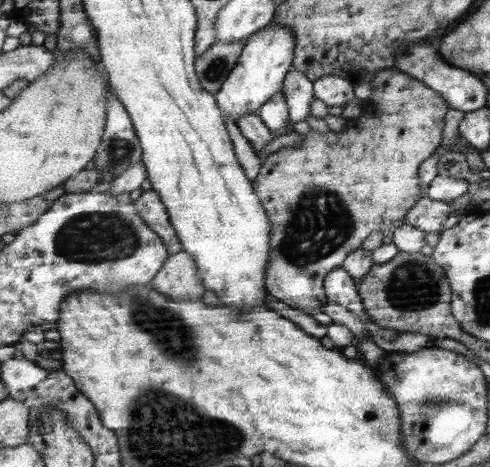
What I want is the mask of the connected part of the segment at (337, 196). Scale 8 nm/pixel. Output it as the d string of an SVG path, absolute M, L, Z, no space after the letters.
M394 67L382 69L377 73L377 76L370 80L372 92L367 100L363 101L363 113L353 120L347 120L342 129L336 131L326 131L318 133L310 129L305 135L302 134L303 140L299 142L296 148L282 148L276 153L267 155L261 163L258 176L252 180L253 189L257 193L257 197L261 201L261 205L265 209L265 213L271 222L271 234L269 241L270 253L269 260L265 266L265 282L269 296L278 300L280 303L286 303L289 308L309 313L311 310L320 310L322 304L326 303L326 294L324 291L324 280L326 274L332 269L337 269L341 266L342 261L346 256L354 252L362 240L366 236L370 236L372 232L391 232L394 229L402 226L405 220L406 213L417 204L416 200L421 200L423 192L418 184L418 176L416 170L421 162L424 162L436 149L441 145L441 134L445 124L445 114L448 112L449 105L444 99L438 95L438 91L430 90L425 83L418 82L418 79L404 74L402 71L397 71Z

